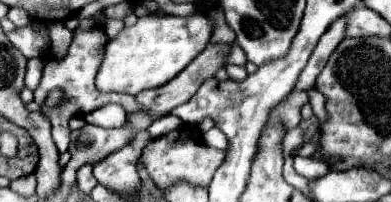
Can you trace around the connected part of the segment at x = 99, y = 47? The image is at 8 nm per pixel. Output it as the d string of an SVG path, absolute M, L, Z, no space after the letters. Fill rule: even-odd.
M95 26L95 28L87 28L87 30L75 30L73 32L73 40L67 48L65 58L57 60L47 56L43 60L43 78L35 90L35 102L39 104L42 114L48 117L51 124L51 135L59 152L68 150L70 144L70 127L69 121L75 116L87 116L89 112L105 106L105 104L119 104L125 108L127 116L135 116L141 114L143 108L139 106L139 102L135 100L135 96L129 94L103 94L95 88L95 74L99 70L99 66L103 64L103 56L105 56L105 44L109 42L103 26ZM51 90L61 90L63 92L62 101L56 105L49 107L45 104L45 98Z

